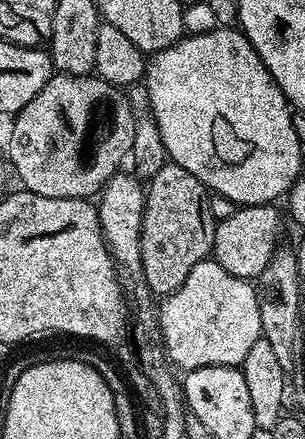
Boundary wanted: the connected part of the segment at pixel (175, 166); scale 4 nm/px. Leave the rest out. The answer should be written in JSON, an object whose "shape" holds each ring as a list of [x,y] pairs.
{"shape":[[[167,161],[156,174],[149,176],[142,204],[140,257],[142,278],[146,280],[151,296],[170,295],[184,283],[184,277],[188,277],[194,266],[211,254],[215,226],[208,188],[192,177],[182,164]]]}

